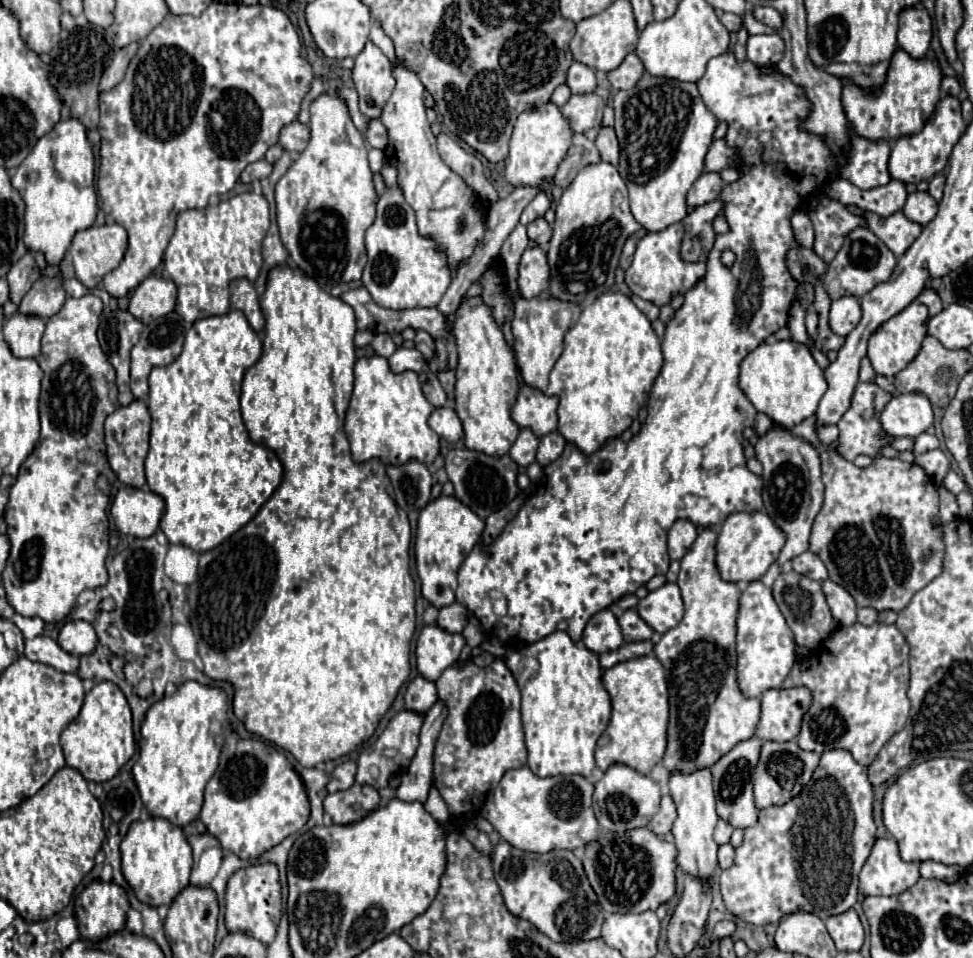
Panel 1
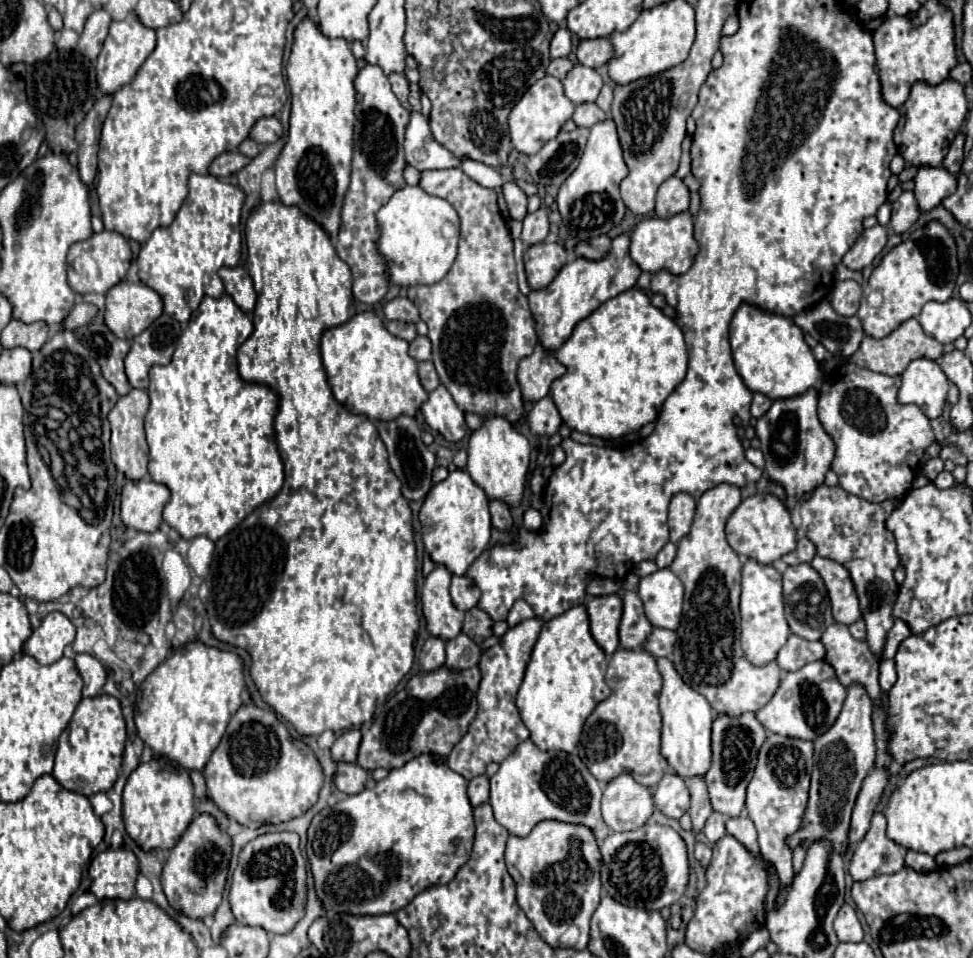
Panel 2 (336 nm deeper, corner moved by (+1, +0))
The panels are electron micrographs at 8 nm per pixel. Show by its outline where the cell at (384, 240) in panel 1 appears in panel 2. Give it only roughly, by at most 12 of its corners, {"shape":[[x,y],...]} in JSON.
{"shape":[[405,185],[375,217],[391,285],[435,285],[459,217]]}

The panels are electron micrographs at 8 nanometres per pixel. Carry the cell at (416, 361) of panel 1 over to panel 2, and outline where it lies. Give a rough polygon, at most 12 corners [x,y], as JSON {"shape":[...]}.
{"shape":[[427,337],[409,343],[409,355],[415,361],[431,359],[431,343]]}

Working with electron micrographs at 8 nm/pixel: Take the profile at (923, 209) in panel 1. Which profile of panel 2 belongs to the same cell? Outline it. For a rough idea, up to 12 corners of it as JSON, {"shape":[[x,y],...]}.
{"shape":[[921,167],[915,197],[923,213],[957,189],[943,167]]}

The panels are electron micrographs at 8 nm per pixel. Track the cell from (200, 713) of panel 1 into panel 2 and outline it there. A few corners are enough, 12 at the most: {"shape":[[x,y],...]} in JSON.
{"shape":[[187,643],[137,691],[153,757],[203,771],[243,661]]}

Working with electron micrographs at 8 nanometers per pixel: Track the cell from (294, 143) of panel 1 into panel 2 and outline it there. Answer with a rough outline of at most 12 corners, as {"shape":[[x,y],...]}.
{"shape":[[263,117],[251,129],[251,139],[269,145],[281,139],[277,117]]}

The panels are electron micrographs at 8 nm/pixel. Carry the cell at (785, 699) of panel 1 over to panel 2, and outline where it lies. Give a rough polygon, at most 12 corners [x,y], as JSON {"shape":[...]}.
{"shape":[[827,661],[783,673],[757,719],[813,741],[845,695]]}

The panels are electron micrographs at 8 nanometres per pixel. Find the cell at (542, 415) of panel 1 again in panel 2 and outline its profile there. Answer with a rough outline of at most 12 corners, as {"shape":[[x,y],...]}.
{"shape":[[541,345],[519,363],[525,401],[549,395],[565,367]]}

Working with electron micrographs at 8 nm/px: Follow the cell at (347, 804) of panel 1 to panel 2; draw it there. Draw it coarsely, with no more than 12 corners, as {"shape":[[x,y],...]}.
{"shape":[[339,763],[335,787],[347,795],[361,793],[367,771],[355,763]]}

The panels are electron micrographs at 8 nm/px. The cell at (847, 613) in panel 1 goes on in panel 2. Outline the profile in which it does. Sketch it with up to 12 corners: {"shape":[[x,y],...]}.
{"shape":[[815,557],[811,567],[821,575],[843,625],[861,617],[853,583],[843,565]]}

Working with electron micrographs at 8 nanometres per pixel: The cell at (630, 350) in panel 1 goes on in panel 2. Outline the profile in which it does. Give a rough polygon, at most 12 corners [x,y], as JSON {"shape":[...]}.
{"shape":[[641,289],[579,321],[551,399],[619,439],[687,373],[677,323]]}

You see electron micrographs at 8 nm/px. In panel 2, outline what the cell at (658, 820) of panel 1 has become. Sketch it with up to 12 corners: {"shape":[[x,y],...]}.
{"shape":[[665,773],[653,793],[663,815],[679,819],[689,809],[683,777]]}

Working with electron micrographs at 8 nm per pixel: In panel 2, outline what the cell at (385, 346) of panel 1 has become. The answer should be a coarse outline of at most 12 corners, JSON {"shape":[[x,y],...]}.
{"shape":[[389,321],[387,331],[395,337],[413,341],[413,323]]}

